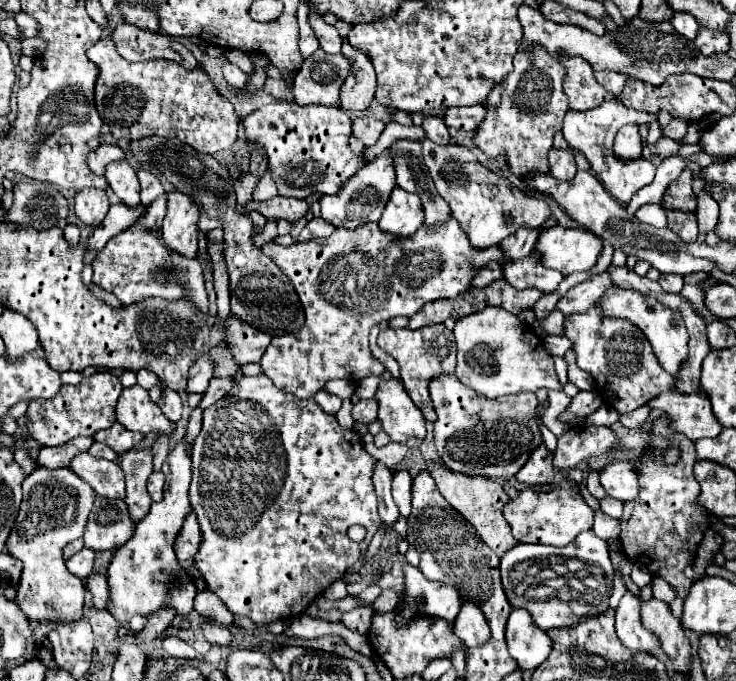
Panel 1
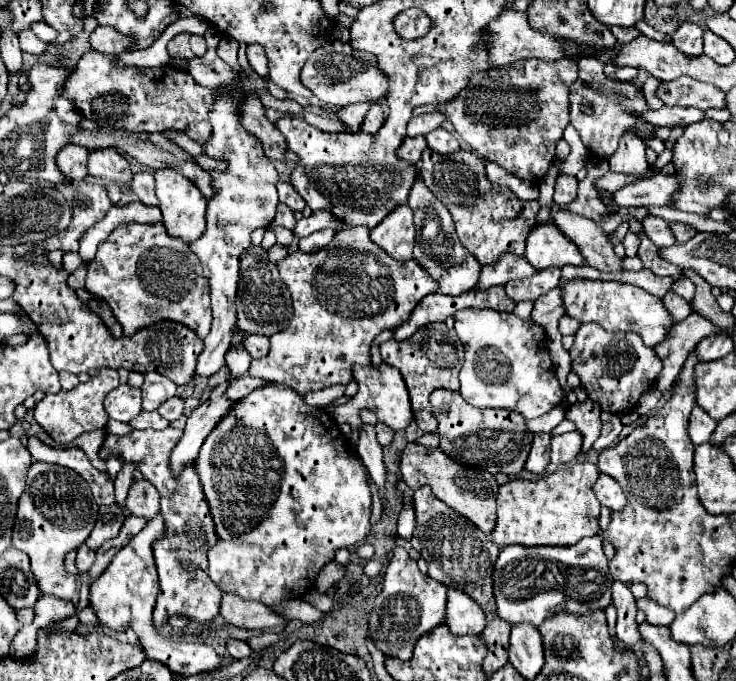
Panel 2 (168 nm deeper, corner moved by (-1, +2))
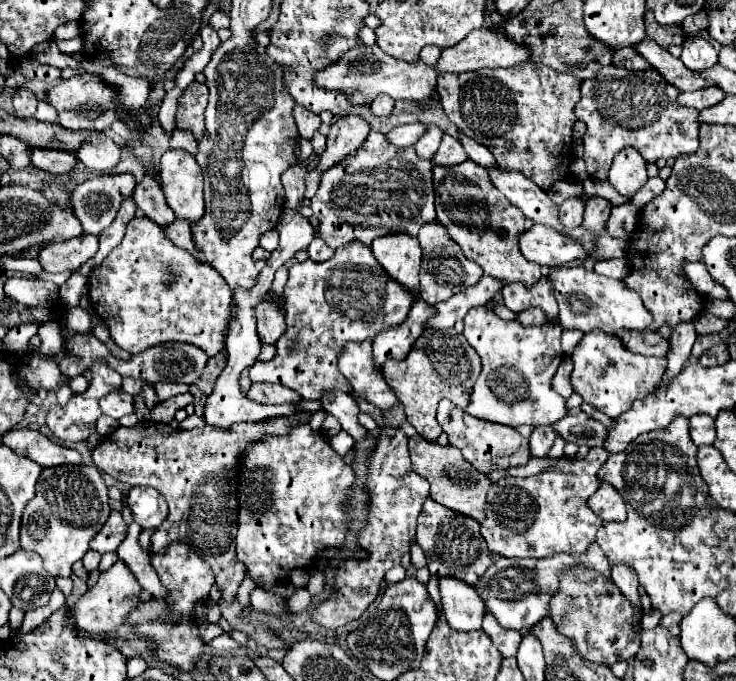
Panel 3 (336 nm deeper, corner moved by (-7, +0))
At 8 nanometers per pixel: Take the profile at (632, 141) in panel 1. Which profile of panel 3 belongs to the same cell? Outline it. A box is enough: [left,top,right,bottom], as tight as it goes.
[608,146,648,196]

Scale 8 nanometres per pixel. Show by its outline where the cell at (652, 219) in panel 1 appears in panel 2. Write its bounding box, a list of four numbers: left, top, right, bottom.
[642,216,676,248]

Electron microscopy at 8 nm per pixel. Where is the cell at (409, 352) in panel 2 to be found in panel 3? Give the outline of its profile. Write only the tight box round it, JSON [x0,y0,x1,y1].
[382,328,480,440]

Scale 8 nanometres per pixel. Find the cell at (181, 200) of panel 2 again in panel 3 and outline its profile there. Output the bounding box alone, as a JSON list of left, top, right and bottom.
[160,150,204,222]

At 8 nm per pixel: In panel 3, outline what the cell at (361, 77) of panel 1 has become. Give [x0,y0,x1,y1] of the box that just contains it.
[304,114,370,198]

